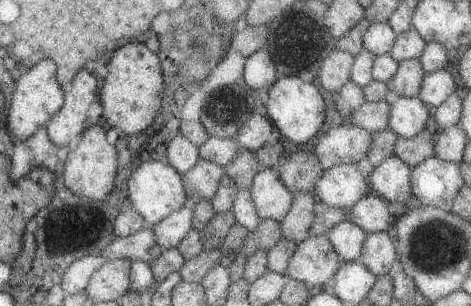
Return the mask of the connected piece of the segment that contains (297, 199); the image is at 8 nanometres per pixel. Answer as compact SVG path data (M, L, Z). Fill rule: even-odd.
M295 193L286 215L278 222L281 237L296 243L308 237L307 231L313 220L316 200L311 193Z

